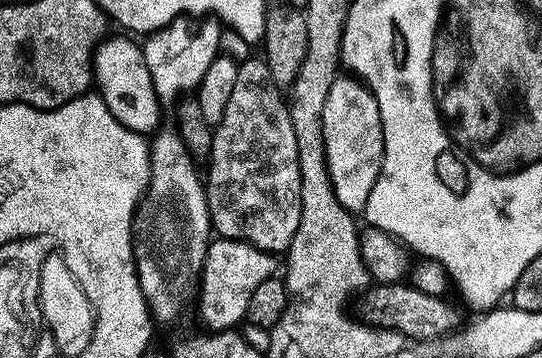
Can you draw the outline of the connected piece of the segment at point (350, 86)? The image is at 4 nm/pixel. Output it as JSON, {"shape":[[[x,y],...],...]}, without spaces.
{"shape":[[[339,76],[324,103],[324,152],[336,200],[349,212],[365,211],[382,175],[384,124],[380,104],[369,86],[354,76]]]}

